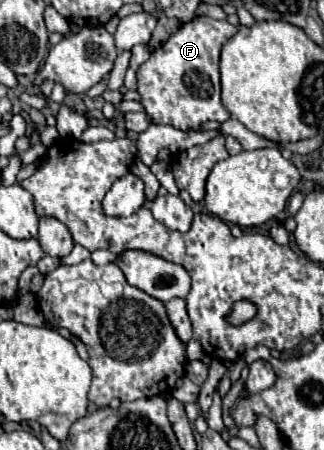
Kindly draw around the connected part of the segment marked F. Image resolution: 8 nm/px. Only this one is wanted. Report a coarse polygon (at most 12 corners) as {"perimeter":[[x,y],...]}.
{"perimeter":[[194,17],[136,71],[150,123],[228,121],[220,49],[238,31]]}

